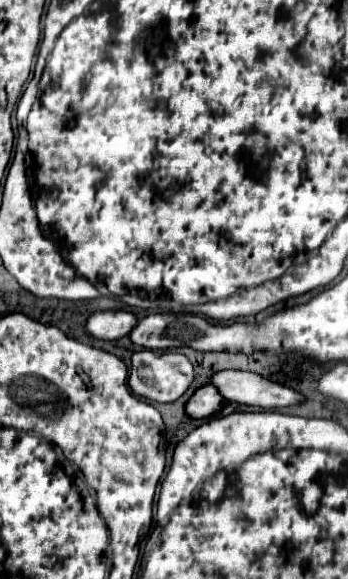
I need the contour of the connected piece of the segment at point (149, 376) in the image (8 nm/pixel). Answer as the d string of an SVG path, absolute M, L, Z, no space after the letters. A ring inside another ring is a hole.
M141 350L131 356L129 386L137 396L143 396L153 402L175 402L191 384L193 366L181 352L171 350Z

